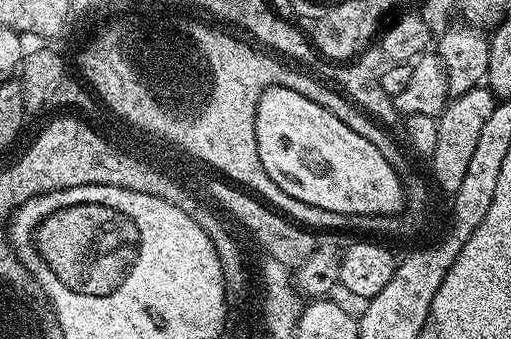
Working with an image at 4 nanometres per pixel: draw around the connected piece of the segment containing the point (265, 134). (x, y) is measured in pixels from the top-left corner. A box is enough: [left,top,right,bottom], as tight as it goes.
[256,86,402,216]

